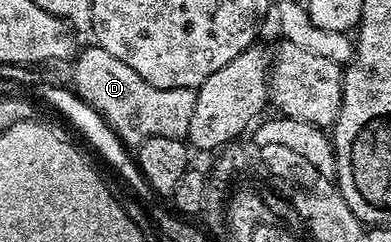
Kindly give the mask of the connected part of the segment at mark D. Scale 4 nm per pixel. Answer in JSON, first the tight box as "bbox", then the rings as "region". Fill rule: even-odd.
{"bbox":[72,45,197,149],"region":[[[90,45],[85,52],[83,51],[76,56],[72,64],[72,86],[76,95],[101,115],[103,121],[124,144],[136,149],[151,137],[185,139],[188,136],[191,113],[195,111],[197,96],[194,88],[159,89],[143,81],[143,77],[139,77],[135,69],[123,65],[119,57],[111,57],[107,49]]]}

